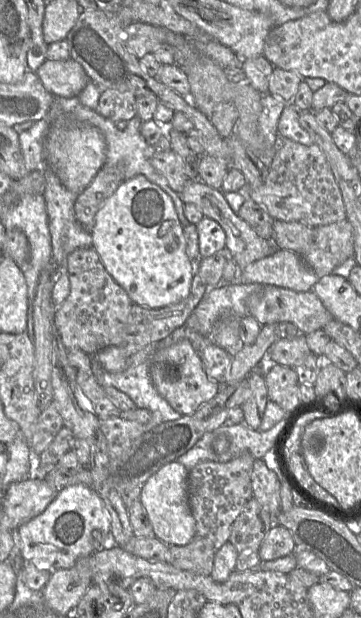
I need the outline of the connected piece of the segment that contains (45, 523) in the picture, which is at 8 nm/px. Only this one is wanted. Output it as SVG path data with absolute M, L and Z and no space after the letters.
M68 485L39 515L16 530L17 546L22 558L36 562L48 570L70 568L75 562L103 548L110 541L110 515L102 499L90 486Z

